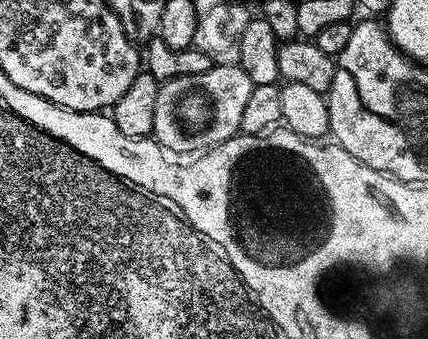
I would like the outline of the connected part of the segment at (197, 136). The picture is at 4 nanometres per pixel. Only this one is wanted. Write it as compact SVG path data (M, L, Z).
M213 64L209 72L197 72L197 76L177 76L162 83L157 92L157 108L153 112L155 141L172 155L195 156L234 138L240 133L241 112L245 112L251 87L249 76L238 64Z

